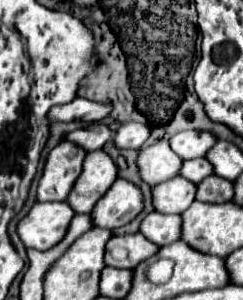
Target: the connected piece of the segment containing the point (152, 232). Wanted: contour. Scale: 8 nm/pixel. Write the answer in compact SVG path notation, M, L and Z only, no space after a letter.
M148 213L140 223L140 233L150 239L154 245L164 247L180 239L180 215L160 215L160 213Z

